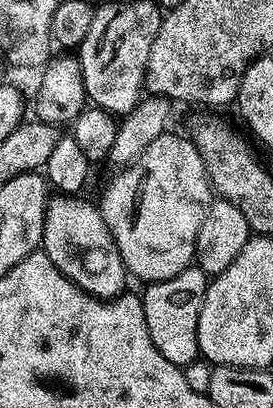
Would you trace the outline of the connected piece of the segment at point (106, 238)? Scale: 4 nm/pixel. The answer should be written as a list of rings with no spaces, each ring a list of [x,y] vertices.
[[[62,193],[52,194],[48,198],[41,249],[56,269],[76,283],[86,295],[110,301],[124,294],[126,287],[123,286],[129,280],[129,272],[121,261],[121,253],[109,225],[105,225],[102,210],[79,198],[83,197]]]

